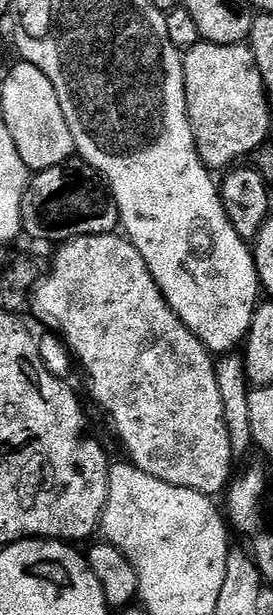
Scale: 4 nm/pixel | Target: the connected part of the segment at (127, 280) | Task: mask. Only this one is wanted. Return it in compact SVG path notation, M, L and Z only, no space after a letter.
M119 233L86 235L70 239L56 251L59 252L51 263L51 272L48 270L34 287L29 311L49 330L63 335L68 349L87 370L91 395L111 418L127 450L126 458L137 469L169 485L200 491L202 495L222 496L233 478L233 456L212 352L173 313L149 273L149 265L145 265L130 239Z

